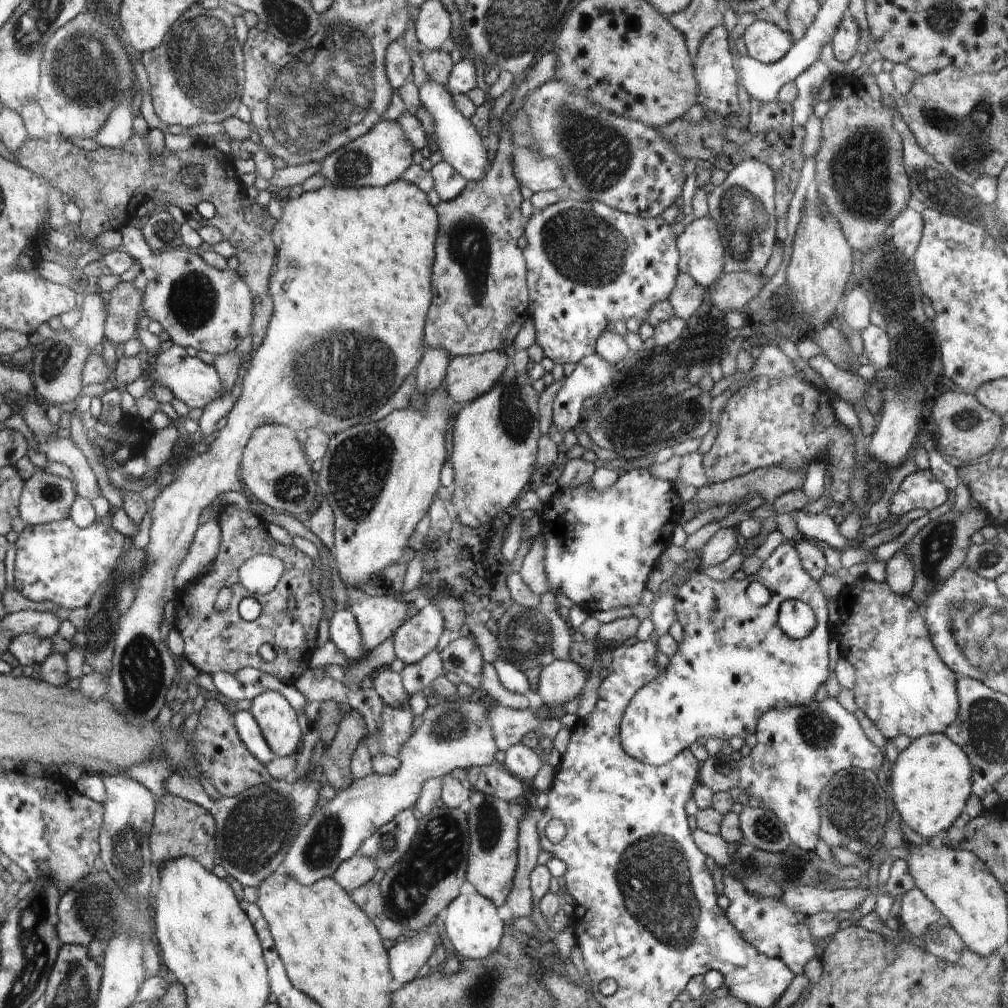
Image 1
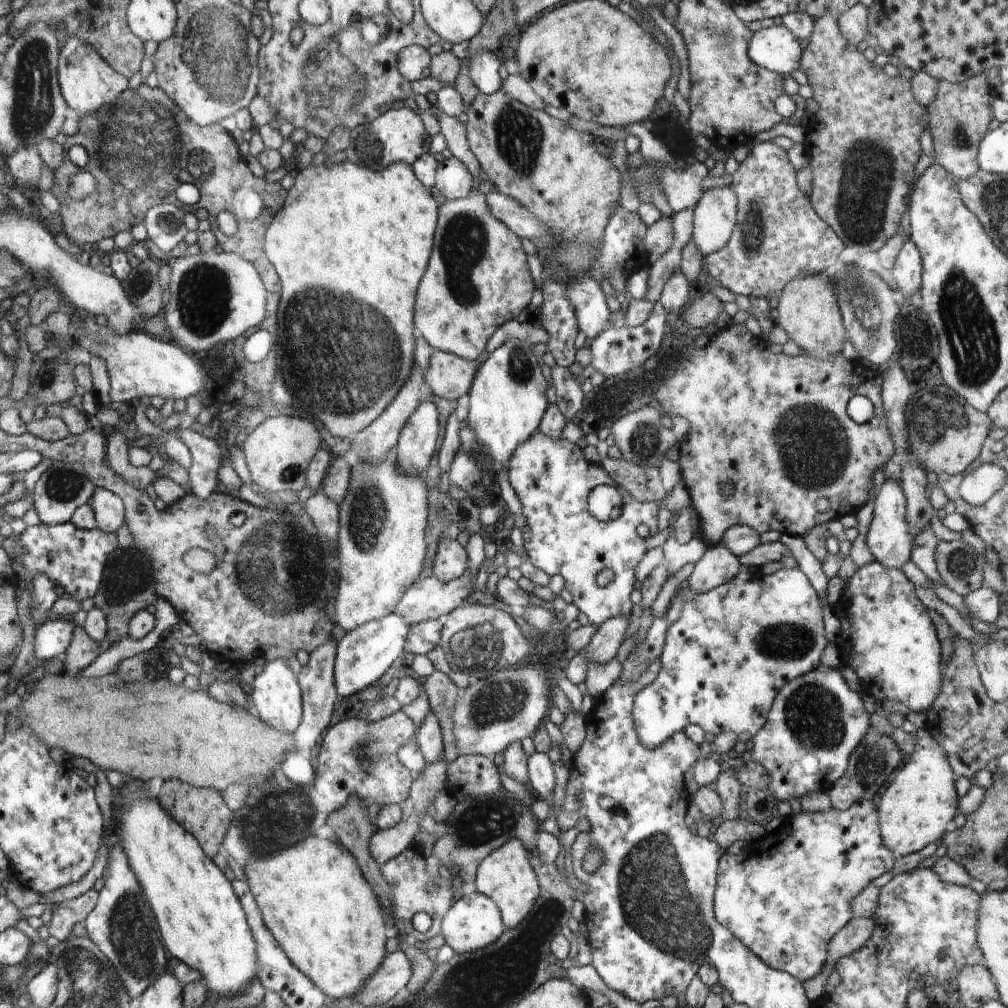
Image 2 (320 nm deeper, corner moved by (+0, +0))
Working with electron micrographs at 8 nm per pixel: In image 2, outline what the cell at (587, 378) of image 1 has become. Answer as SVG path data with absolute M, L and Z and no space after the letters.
M659 301L654 303L654 310L644 324L638 327L626 327L623 323L617 326L609 324L596 338L593 338L590 348L590 364L596 372L604 376L614 376L620 372L630 372L644 364L648 358L654 358L662 344L666 333L667 312Z

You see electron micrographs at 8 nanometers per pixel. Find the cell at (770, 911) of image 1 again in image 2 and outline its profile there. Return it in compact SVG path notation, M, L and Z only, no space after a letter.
M860 800L856 802L851 808L848 808L846 811L840 811L836 810L836 808L831 807L829 810L826 810L826 812L800 812L798 816L792 816L789 820L787 820L783 826L779 830L774 830L770 835L760 835L757 839L751 840L751 844L747 846L740 854L731 854L729 852L722 854L720 856L720 859L718 860L718 869L716 870L716 889L714 890L714 918L716 918L716 921L718 924L722 924L730 934L734 934L746 948L748 948L761 962L764 962L769 968L772 968L773 970L780 970L786 973L789 973L793 978L796 978L800 983L806 982L806 980L810 980L810 978L814 978L814 976L818 976L820 974L820 970L824 968L822 964L826 962L826 946L830 943L831 937L840 930L840 928L843 928L848 924L848 922L853 918L852 912L850 912L850 902L862 892L864 888L867 888L874 880L875 878L880 877L886 872L889 872L895 862L895 857L892 855L892 852L888 849L888 846L884 844L884 840L882 840L882 834L880 833L880 824L878 824L879 815L877 810L877 804L876 802L868 802L868 800Z

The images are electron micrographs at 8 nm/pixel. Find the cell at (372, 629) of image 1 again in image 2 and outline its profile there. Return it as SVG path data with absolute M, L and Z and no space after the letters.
M470 572L446 584L426 575L402 596L394 614L404 616L404 620L411 625L445 618L461 607L464 599L477 589L475 581Z

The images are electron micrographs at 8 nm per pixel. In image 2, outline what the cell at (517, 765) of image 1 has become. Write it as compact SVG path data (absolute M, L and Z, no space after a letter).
M538 753L527 757L529 788L538 797L543 798L554 793L556 778L553 764L547 753Z

